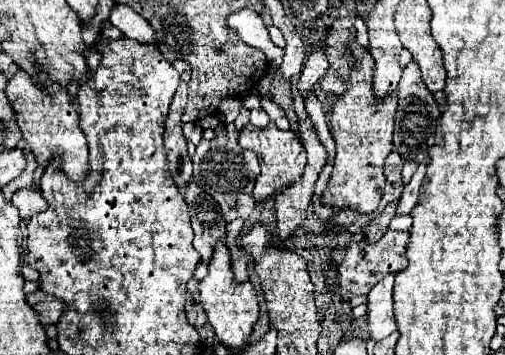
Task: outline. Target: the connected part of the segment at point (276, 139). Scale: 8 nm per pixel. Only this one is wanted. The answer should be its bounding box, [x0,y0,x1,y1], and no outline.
[240,123,306,201]

